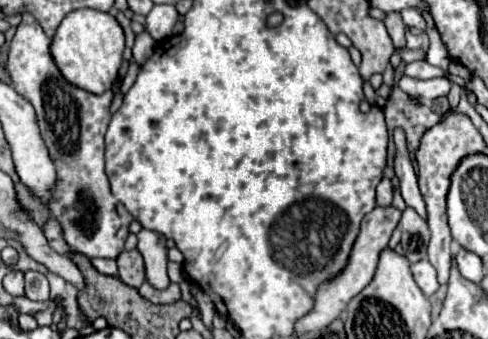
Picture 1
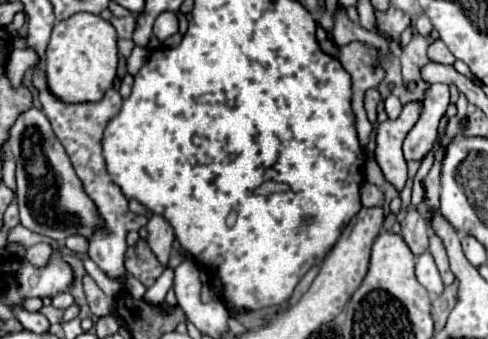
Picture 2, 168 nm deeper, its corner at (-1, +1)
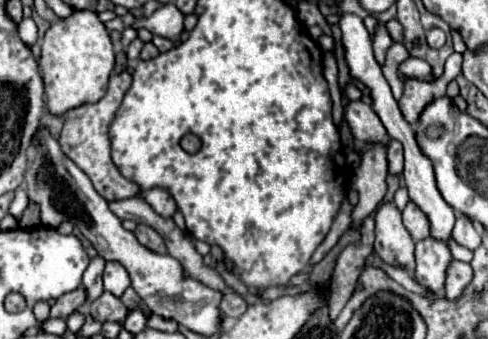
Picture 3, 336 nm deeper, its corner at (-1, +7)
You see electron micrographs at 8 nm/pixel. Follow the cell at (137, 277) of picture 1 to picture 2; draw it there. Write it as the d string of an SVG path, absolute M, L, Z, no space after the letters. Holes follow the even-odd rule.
M140 238L136 246L130 246L126 252L126 270L134 278L138 278L144 286L152 286L156 278L162 274L164 266L158 262L148 242Z

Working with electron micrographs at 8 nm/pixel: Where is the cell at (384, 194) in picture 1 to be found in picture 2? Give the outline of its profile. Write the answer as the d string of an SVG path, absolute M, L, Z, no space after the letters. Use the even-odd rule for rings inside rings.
M364 182L364 184L362 184L360 198L362 198L362 206L366 206L366 208L384 202L384 194L382 194L382 190L380 190L378 186L370 184L370 182Z

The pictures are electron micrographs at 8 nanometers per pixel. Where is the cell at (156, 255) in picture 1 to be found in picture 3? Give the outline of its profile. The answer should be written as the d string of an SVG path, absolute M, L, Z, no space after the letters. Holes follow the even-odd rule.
M152 188L148 192L144 192L144 200L154 208L156 214L160 214L162 218L172 218L176 212L176 202L174 198L162 190L162 188Z

